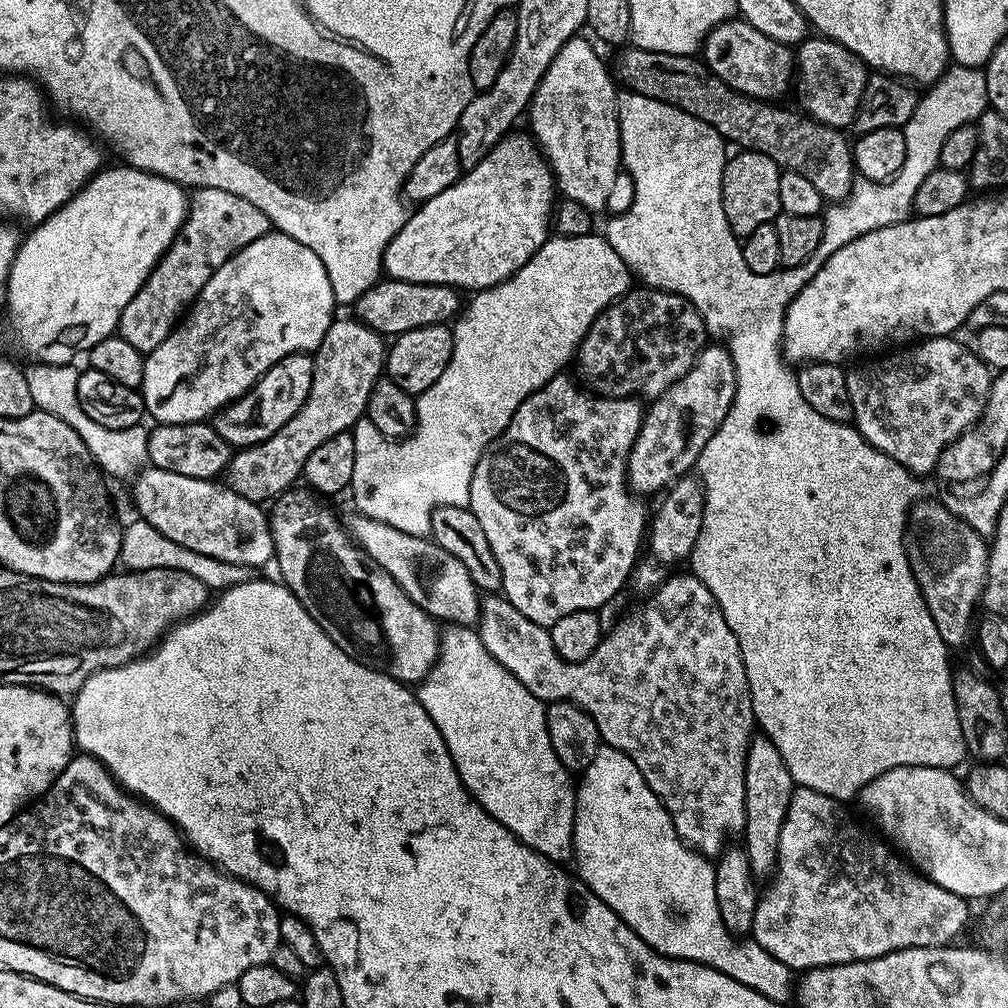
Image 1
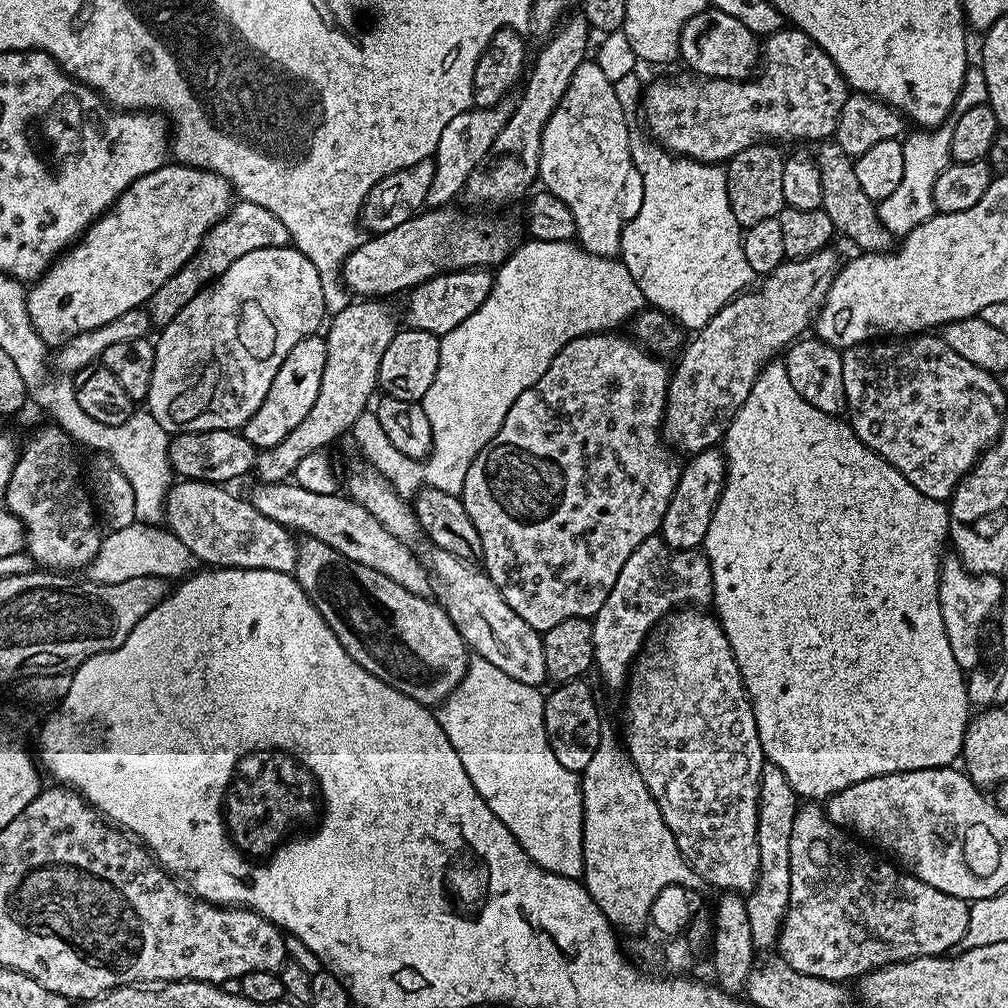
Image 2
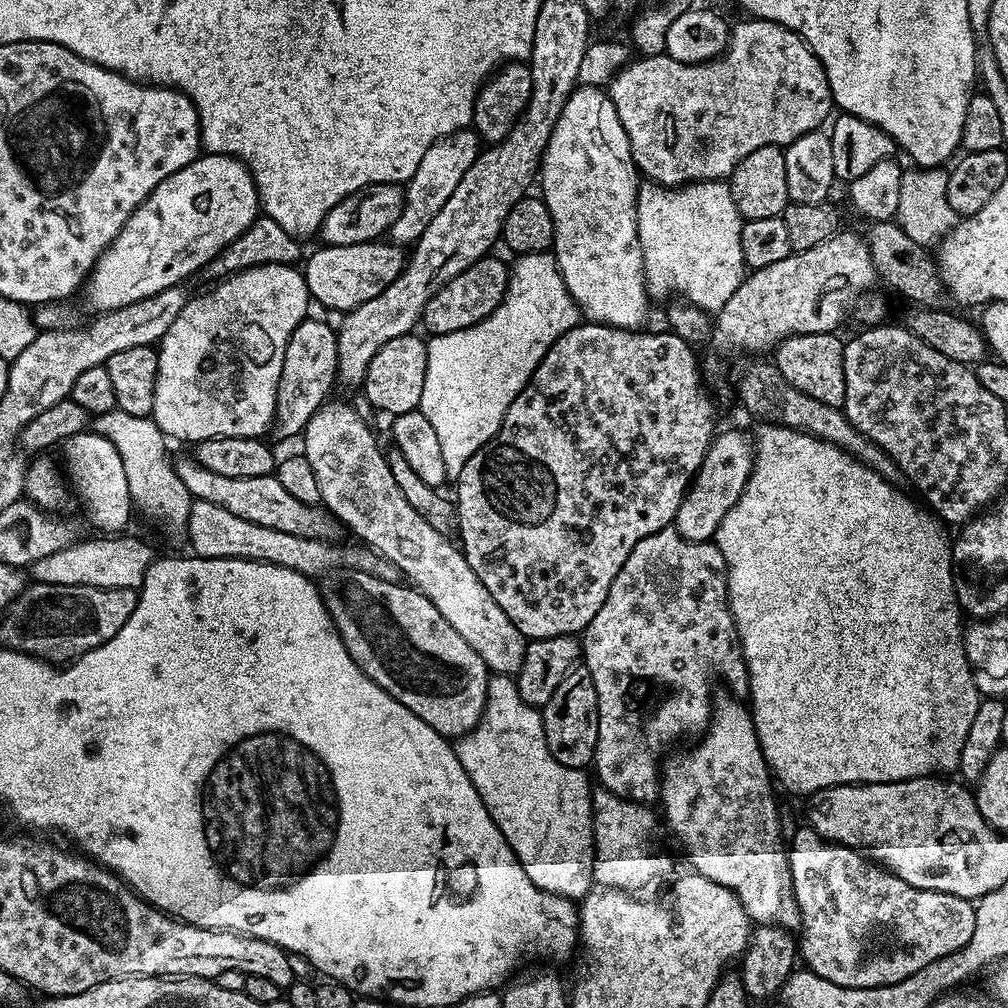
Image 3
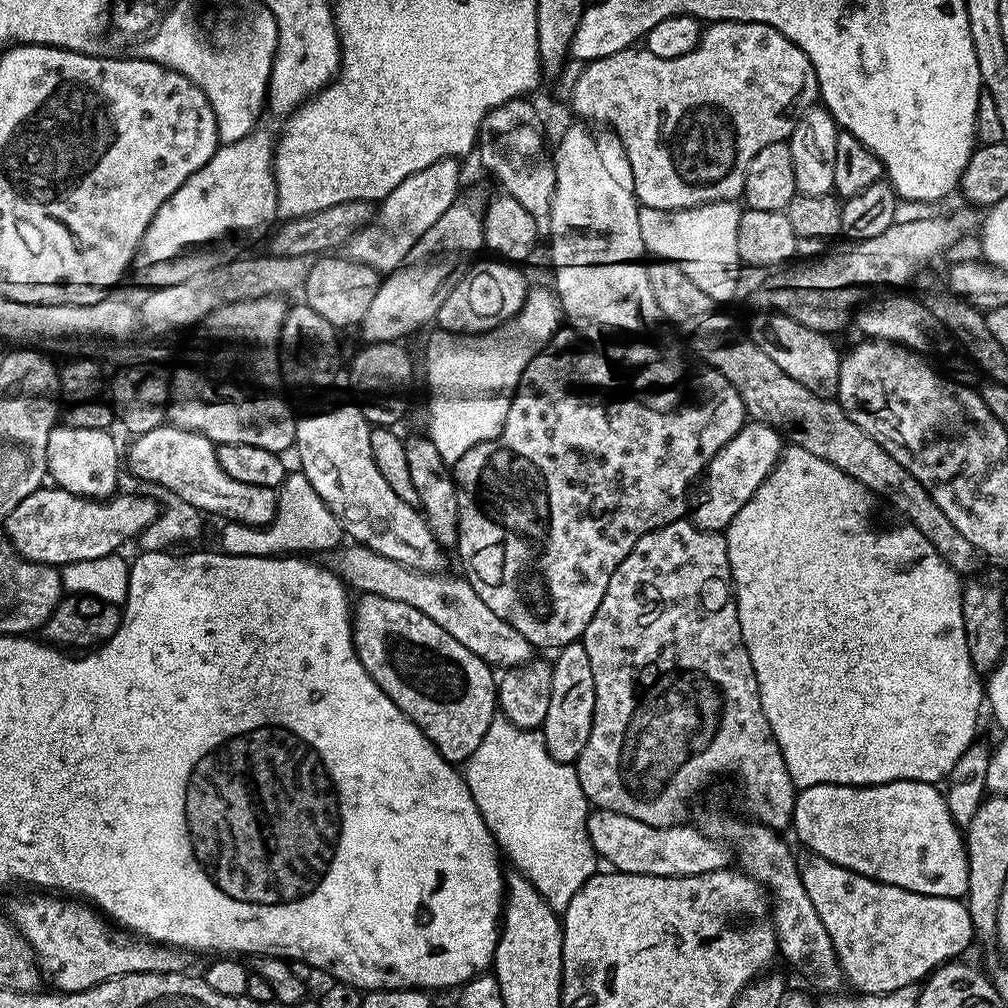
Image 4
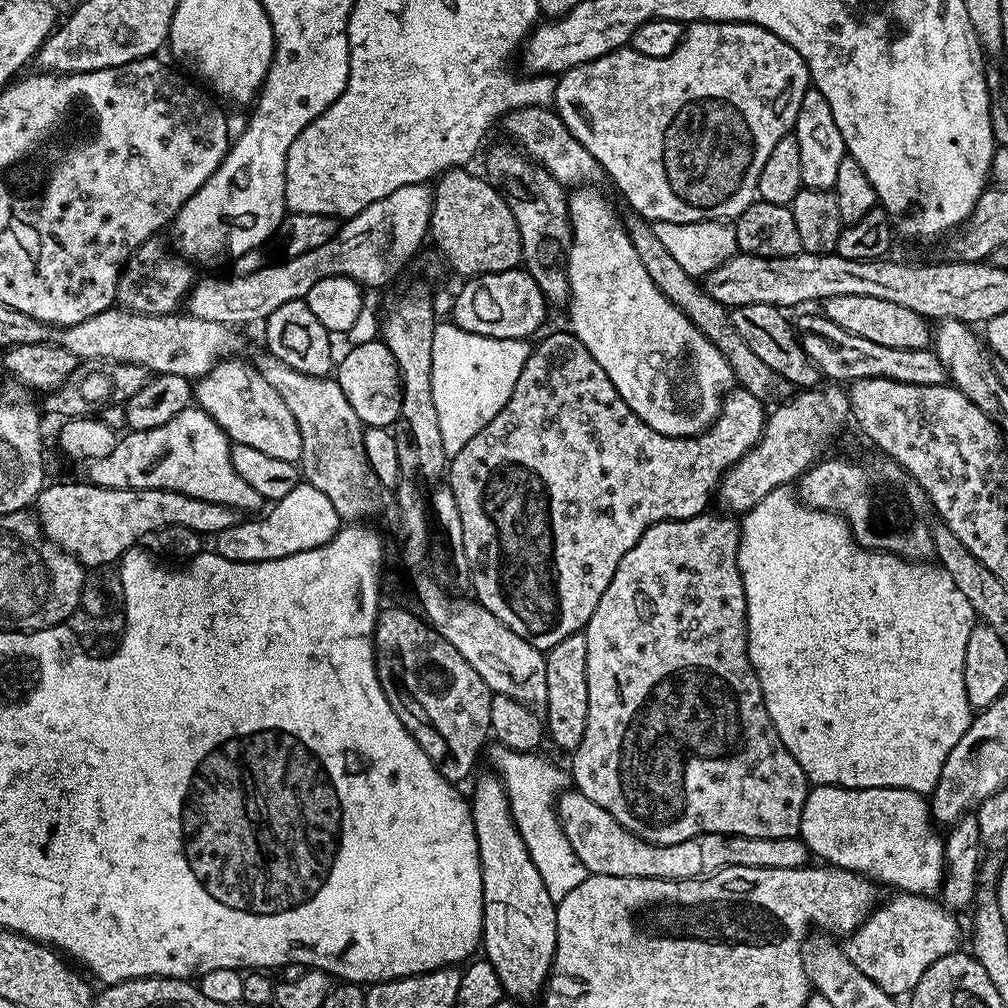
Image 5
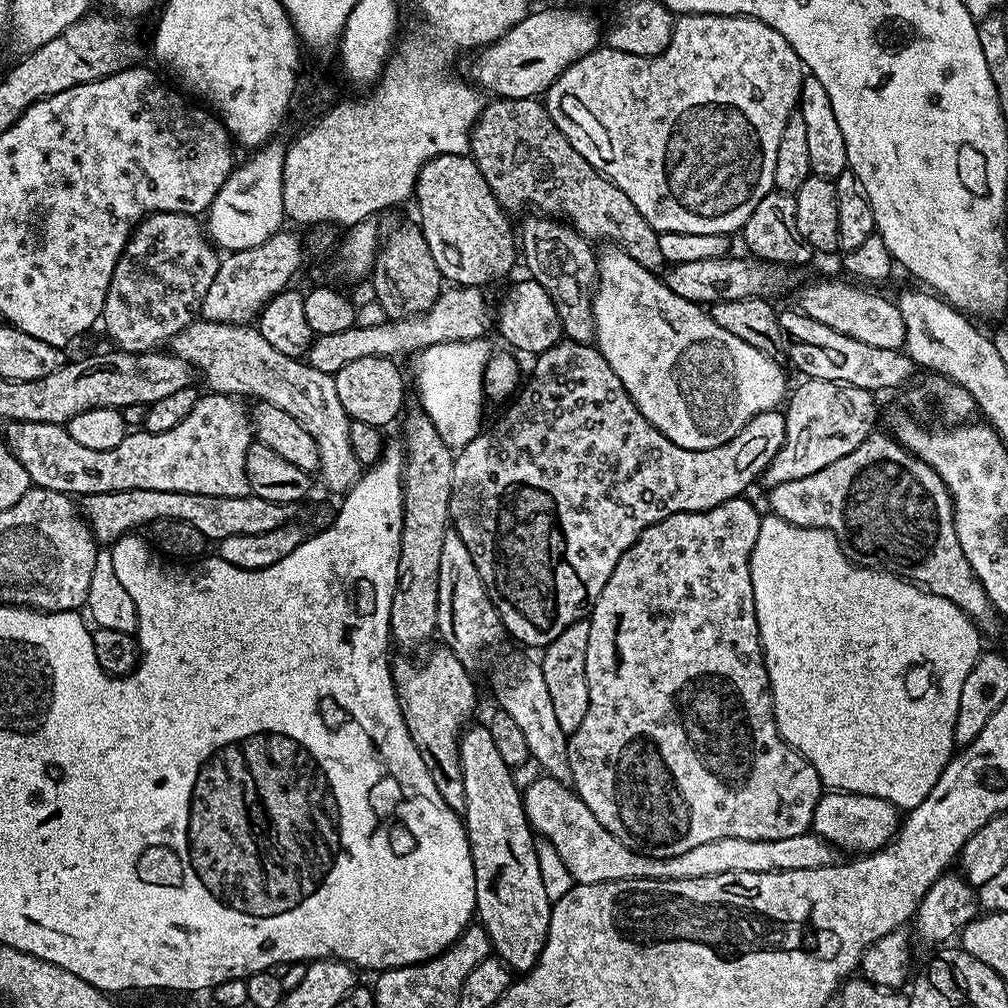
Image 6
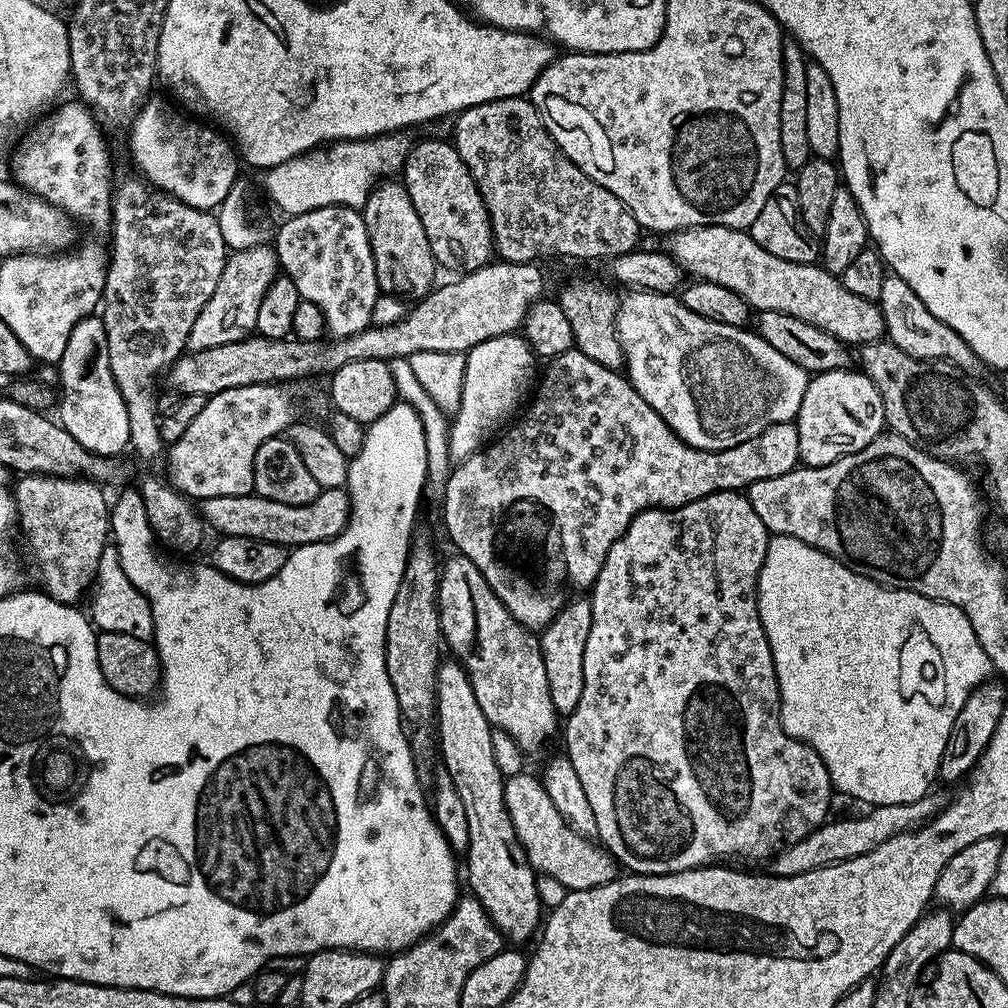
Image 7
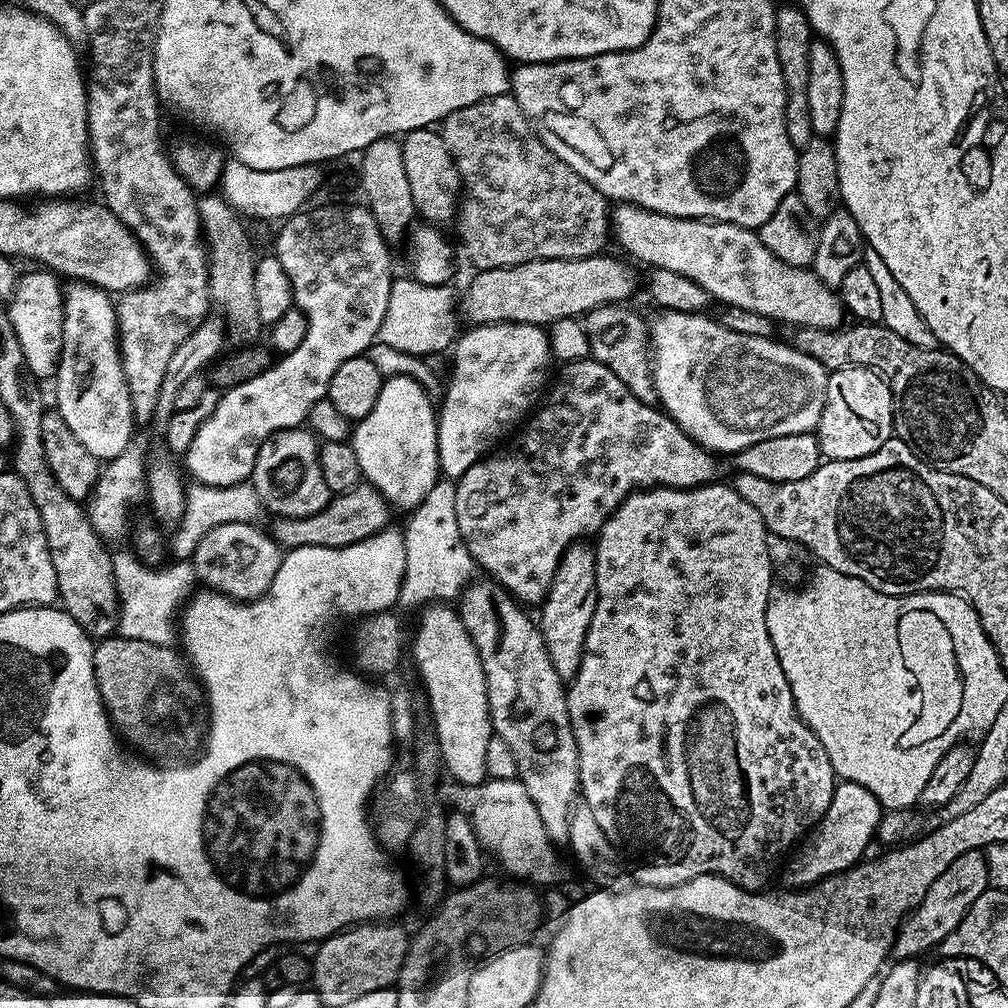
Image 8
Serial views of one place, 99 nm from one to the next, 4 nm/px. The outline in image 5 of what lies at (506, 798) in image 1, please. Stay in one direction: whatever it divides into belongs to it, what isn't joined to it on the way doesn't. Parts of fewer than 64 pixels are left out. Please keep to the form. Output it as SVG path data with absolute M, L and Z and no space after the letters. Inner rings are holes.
M503 746L493 749L491 767L508 792L510 810L518 826L518 834L522 834L522 842L526 842L526 850L534 866L538 866L538 874L542 874L542 882L546 882L550 898L558 902L590 875L586 866L578 862L574 846L570 846L560 825L560 817L556 814L557 799L566 788L565 769L563 772L562 769L555 768L536 752L515 752Z

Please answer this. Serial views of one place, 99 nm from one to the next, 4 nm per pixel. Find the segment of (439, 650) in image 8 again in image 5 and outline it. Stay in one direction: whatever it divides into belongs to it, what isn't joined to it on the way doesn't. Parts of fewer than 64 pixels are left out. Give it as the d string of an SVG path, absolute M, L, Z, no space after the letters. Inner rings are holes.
M492 770L485 776L478 776L472 796L470 792L470 807L484 886L482 952L490 966L498 970L504 991L513 1001L535 1001L552 973L557 901L550 898L546 882L542 882L542 874L538 874L538 866L534 866L526 842L522 842L522 834L518 834L504 783Z

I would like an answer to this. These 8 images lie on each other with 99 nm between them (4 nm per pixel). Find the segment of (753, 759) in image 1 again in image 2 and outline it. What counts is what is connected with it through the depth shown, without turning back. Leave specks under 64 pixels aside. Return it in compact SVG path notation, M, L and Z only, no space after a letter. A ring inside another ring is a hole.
M765 763L758 782L758 878L746 896L750 935L754 938L756 952L760 954L779 945L782 922L790 906L790 834L794 830L797 807L798 797L786 774L782 774L778 766Z

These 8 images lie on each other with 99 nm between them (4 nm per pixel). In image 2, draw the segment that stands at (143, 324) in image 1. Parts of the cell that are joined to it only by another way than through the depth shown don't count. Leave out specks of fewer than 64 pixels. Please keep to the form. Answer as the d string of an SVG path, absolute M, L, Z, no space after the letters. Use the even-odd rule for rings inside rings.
M237 199L224 215L224 219L219 220L206 233L200 248L185 262L182 270L178 270L170 279L162 282L162 286L158 286L158 290L146 305L149 321L156 326L169 324L178 314L178 310L182 310L182 306L190 302L190 298L194 298L204 287L213 283L217 276L222 275L230 262L238 262L242 254L250 254L250 250L262 250L270 246L286 248L289 244L290 237L286 226L282 226L282 222L278 222L278 218L274 218L274 214L266 210L266 206Z

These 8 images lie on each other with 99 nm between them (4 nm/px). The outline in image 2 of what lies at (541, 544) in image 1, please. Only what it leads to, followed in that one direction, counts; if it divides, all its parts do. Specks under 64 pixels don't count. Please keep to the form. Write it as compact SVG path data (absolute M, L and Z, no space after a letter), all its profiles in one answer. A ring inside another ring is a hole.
M609 330L566 342L566 346L554 354L554 362L546 366L546 374L542 374L530 390L522 390L522 394L518 394L518 402L510 406L498 434L490 438L490 442L473 458L470 470L466 470L462 499L466 514L470 514L470 522L474 522L474 530L478 530L478 538L482 540L480 560L483 571L488 573L494 586L498 586L510 610L514 610L522 622L530 622L532 629L541 634L558 626L558 622L566 622L566 618L586 620L602 610L602 602L610 598L610 590L614 590L614 582L618 582L618 574L622 566L626 566L626 558L630 558L646 538L659 533L666 506L670 506L670 498L678 486L682 460L662 435L664 407L668 401L669 365L664 365L667 363L661 357L649 352L635 339L616 335L620 334Z

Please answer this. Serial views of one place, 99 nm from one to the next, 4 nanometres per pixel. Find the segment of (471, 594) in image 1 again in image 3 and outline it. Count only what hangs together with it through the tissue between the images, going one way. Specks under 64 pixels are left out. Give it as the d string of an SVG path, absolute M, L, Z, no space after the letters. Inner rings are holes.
M194 458L177 459L175 466L178 478L196 500L214 502L214 506L222 506L230 510L230 514L246 518L246 522L258 522L258 526L270 526L270 530L286 530L286 534L298 534L302 538L329 542L341 539L342 525L327 508L298 502L298 498L294 498L294 494L290 494L286 486L276 480L275 475L262 478L225 478L222 474L214 474L214 470L206 470Z

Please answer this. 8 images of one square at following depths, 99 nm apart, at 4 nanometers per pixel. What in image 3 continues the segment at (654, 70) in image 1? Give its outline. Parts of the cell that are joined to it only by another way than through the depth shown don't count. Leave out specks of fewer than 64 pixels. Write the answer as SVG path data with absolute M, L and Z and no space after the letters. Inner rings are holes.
M878 220L869 228L872 229L866 232L866 239L879 279L885 280L898 295L905 296L912 306L941 307L945 303L943 300L946 300L946 289L933 253L927 247L914 242L896 222Z

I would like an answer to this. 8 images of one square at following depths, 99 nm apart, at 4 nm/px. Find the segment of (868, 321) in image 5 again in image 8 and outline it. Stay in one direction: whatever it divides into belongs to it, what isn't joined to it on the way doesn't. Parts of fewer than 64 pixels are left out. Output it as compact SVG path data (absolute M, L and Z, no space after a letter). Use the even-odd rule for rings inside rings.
M623 202L617 203L611 209L610 228L614 233L615 243L617 240L629 252L627 255L633 261L641 260L652 268L675 270L677 274L686 274L686 278L698 282L698 286L702 286L702 290L706 290L713 301L721 300L719 302L721 305L738 306L742 310L762 314L777 325L792 324L791 326L796 328L832 330L845 323L846 309L839 291L822 283L816 277L816 273L808 268L790 266L774 258L774 254L766 250L759 235L751 228L743 228L737 224L722 224L719 220L687 220L677 216L667 216L648 212L636 204Z

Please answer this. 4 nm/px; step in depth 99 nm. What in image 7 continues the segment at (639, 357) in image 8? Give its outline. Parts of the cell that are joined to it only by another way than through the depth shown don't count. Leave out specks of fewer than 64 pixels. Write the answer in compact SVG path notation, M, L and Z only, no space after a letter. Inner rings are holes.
M572 280L558 295L562 314L570 322L572 343L575 351L594 358L594 362L617 370L624 368L624 351L616 329L616 315L620 309L621 297L615 296L604 284L596 280Z

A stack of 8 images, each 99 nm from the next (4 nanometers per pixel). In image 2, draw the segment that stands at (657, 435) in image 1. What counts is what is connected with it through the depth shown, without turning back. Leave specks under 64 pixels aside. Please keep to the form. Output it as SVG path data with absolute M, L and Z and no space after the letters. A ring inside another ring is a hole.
M832 250L810 254L810 258L801 260L785 259L783 264L779 264L761 279L764 281L760 288L753 287L735 296L726 306L722 306L722 310L718 310L716 316L710 318L710 322L706 322L706 326L698 329L693 340L691 337L683 345L678 356L680 361L676 368L674 364L668 377L668 401L664 407L662 429L665 441L677 453L705 452L707 448L715 448L723 441L730 422L738 414L742 402L746 402L754 382L760 377L761 368L773 358L779 357L786 346L801 339L807 333L804 332L807 328L809 331L816 315L823 308L826 294L841 267L842 260Z

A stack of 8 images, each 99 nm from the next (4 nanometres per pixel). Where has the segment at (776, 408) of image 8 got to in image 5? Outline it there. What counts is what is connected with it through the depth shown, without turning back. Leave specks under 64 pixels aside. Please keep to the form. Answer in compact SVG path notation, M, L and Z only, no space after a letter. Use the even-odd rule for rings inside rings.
M596 186L581 187L569 195L568 217L572 223L572 245L566 261L570 293L566 311L572 323L572 335L590 350L594 362L598 362L598 366L606 370L606 378L614 382L614 390L622 394L622 402L626 402L646 426L667 436L698 436L705 432L718 418L724 397L734 387L728 359L658 286L654 286L654 282L650 282L650 274L646 274L642 258L638 258L638 250L634 250L634 242L628 237L625 221L616 217L611 202Z

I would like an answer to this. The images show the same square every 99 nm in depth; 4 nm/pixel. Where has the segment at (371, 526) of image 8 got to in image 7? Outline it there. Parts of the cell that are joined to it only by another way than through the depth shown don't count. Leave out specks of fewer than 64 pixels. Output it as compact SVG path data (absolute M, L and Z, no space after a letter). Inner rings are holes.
M347 487L326 488L318 493L314 502L302 506L290 506L286 502L274 502L274 498L262 498L255 494L226 494L218 498L199 501L200 519L220 536L254 538L258 542L270 542L285 550L301 548L314 542L326 542L348 525L352 502Z

